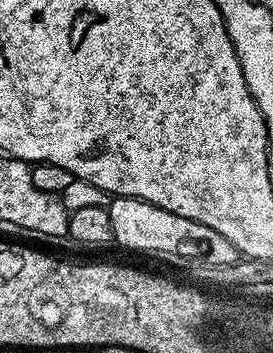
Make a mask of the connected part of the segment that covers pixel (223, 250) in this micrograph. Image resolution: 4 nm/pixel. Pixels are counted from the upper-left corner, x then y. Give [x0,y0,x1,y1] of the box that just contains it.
[109,197,241,264]

